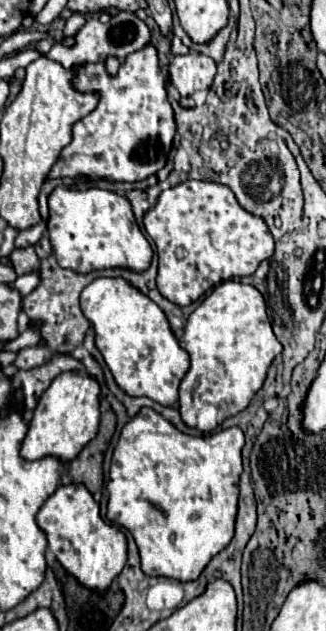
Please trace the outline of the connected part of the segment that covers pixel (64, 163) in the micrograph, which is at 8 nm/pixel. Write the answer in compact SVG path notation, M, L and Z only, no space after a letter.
M153 45L129 55L115 77L107 75L103 63L79 65L72 85L77 91L99 91L101 97L97 107L75 123L73 139L63 147L49 179L91 175L131 183L147 179L165 165L175 137L175 121Z

